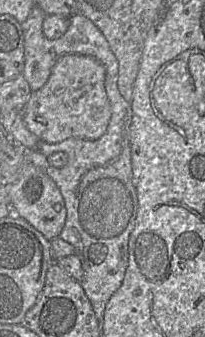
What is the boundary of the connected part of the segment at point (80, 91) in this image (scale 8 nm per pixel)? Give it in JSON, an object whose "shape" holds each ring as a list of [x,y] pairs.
{"shape":[[[65,54],[53,66],[43,87],[32,91],[21,109],[27,129],[40,143],[59,143],[67,139],[96,140],[106,131],[111,109],[105,91],[105,69],[95,58]]]}

